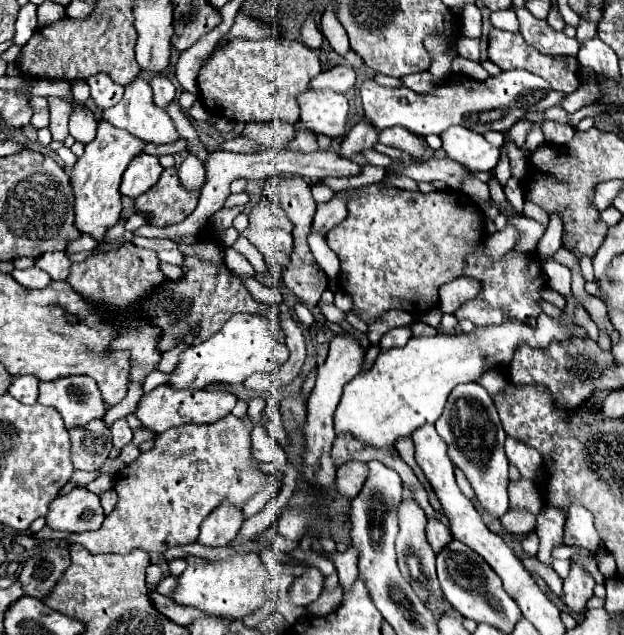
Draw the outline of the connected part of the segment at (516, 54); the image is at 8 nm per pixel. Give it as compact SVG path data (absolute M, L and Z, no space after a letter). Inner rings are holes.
M494 28L490 32L490 40L488 40L488 58L500 66L502 70L516 70L516 68L522 68L522 70L528 70L532 74L538 74L542 76L544 80L550 82L550 86L554 90L560 90L560 92L574 92L578 88L580 82L576 82L576 70L578 70L578 62L574 62L574 58L570 56L546 56L546 54L540 54L534 46L530 46L520 34L512 34L512 32L506 32L506 30L498 30Z

